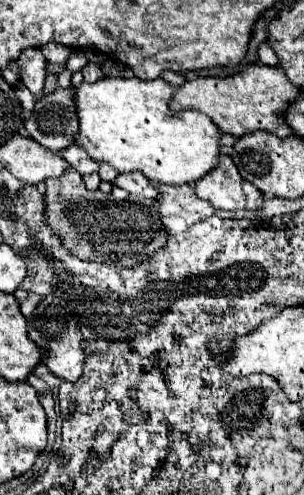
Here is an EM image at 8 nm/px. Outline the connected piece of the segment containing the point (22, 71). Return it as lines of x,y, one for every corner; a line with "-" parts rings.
26,48
18,56
18,76
24,86
36,96
42,92
46,78
46,58
40,48

